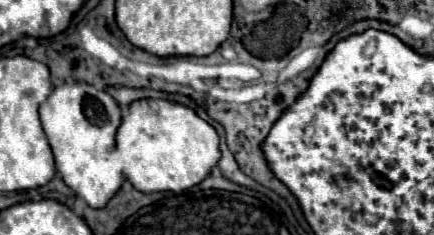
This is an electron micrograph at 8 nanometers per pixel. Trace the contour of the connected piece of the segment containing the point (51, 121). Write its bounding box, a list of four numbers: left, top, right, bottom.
[39,82,123,208]

